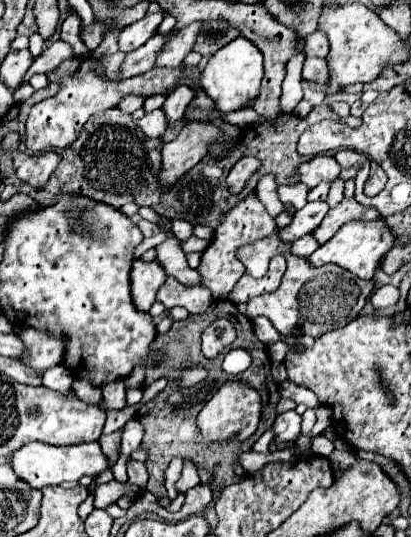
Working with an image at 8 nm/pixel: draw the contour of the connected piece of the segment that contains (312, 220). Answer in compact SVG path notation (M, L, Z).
M315 201L315 203L307 203L303 209L295 211L293 215L293 223L285 229L279 231L279 237L283 243L291 243L307 233L313 233L319 223L323 221L323 217L327 215L329 211L329 205L327 201Z

